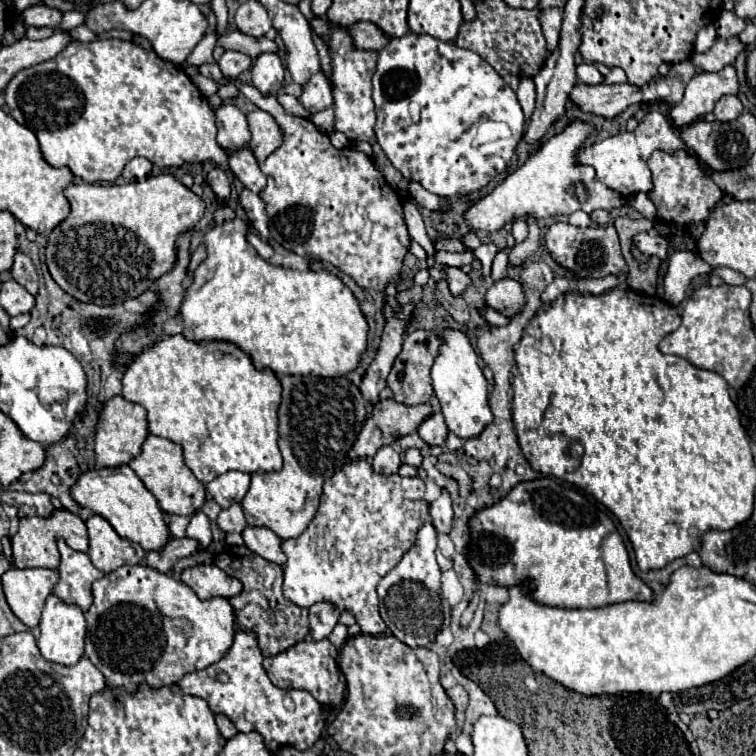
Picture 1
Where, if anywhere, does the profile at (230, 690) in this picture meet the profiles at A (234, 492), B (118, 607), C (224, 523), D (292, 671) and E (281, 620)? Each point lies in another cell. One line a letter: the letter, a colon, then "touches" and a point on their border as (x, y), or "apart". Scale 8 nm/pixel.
A: apart
B: touches (212, 663)
C: apart
D: touches (289, 688)
E: touches (255, 639)

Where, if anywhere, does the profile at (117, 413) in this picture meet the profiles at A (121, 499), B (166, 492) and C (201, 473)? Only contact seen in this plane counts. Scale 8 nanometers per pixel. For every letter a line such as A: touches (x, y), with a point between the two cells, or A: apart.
A: touches (111, 467)
B: touches (141, 449)
C: touches (142, 406)

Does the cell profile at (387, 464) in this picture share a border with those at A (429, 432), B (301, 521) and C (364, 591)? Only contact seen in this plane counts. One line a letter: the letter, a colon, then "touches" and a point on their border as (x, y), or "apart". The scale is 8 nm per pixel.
A: apart
B: apart
C: touches (381, 473)

